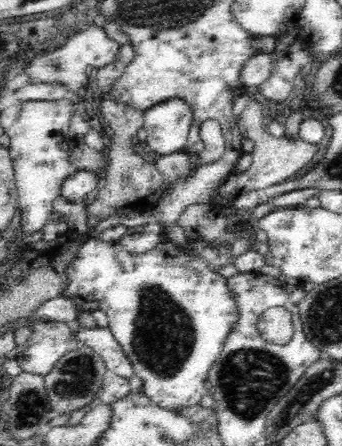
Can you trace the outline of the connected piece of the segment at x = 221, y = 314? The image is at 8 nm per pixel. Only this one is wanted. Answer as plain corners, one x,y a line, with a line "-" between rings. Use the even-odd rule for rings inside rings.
162,235
153,250
131,254
119,241
107,243
92,237
81,246
77,258
67,268
69,284
61,295
73,298
81,311
102,310
107,314
108,329
132,363
134,375
141,379
143,392
156,406
176,411
201,402
212,365
239,321
239,303
221,271
233,262
231,244
207,244
201,238
193,242
188,239
182,246
-
189,248
193,254
184,254

